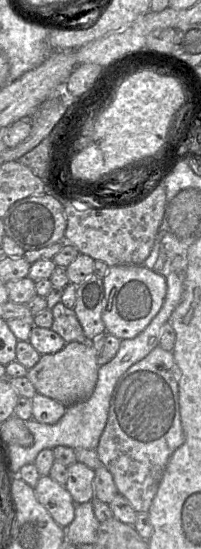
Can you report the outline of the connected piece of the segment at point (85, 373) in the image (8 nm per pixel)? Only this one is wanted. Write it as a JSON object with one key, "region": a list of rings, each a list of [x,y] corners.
{"region":[[[90,341],[67,342],[61,350],[41,355],[38,362],[27,370],[26,377],[38,394],[70,406],[91,396],[97,382],[98,368],[96,352]]]}

